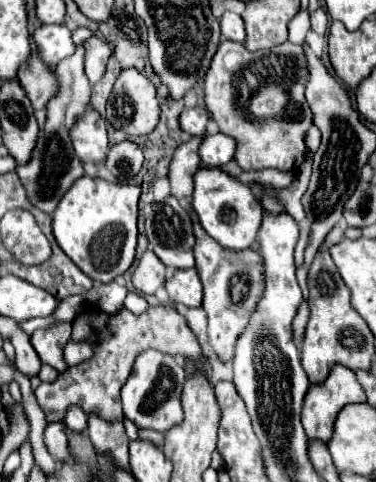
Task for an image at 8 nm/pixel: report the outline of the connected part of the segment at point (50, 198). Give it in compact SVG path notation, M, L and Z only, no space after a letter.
M78 46L70 58L62 60L56 66L56 72L58 72L58 78L62 84L62 92L60 92L62 98L56 98L50 102L48 118L46 118L44 128L38 134L38 142L36 142L30 162L16 166L16 172L30 196L30 202L36 208L42 208L42 212L46 212L46 214L52 214L56 210L58 202L62 200L62 196L70 190L70 186L78 178L84 176L82 162L76 156L72 138L70 138L70 128L76 124L78 116L84 114L86 108L90 106L90 82L84 74L84 48Z

